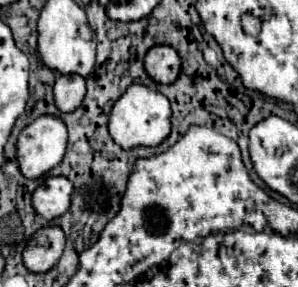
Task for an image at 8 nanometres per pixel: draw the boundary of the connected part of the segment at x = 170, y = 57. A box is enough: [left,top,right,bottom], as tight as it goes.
[144,45,180,85]

